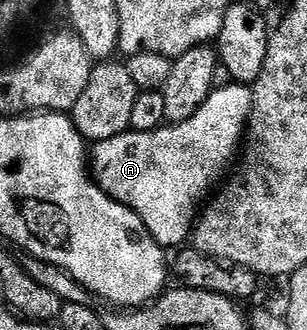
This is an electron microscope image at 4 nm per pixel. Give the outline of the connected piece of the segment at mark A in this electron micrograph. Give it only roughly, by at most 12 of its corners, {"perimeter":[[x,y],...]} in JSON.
{"perimeter":[[244,83],[91,146],[91,180],[161,247],[189,240],[241,148]]}

